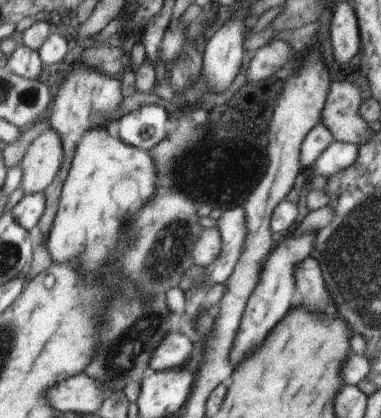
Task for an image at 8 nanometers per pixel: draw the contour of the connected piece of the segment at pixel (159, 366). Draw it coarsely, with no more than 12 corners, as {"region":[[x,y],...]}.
{"region":[[173,329],[150,362],[155,372],[187,364],[191,335]]}

